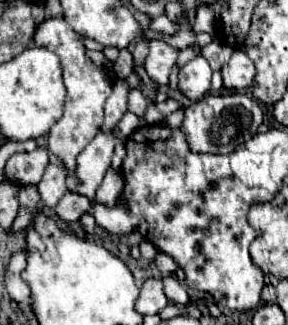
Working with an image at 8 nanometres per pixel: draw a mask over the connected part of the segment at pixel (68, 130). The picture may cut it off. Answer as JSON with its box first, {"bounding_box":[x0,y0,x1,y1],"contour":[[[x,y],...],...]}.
{"bounding_box":[35,17,113,171],"contour":[[[53,17],[43,21],[35,31],[35,45],[51,49],[55,55],[59,55],[63,65],[63,81],[67,87],[65,97],[65,113],[63,117],[51,127],[49,131],[49,151],[55,153],[61,163],[67,167],[67,171],[75,171],[75,159],[77,155],[91,143],[95,133],[99,133],[103,125],[103,107],[105,99],[111,95],[113,81],[107,75],[103,67],[97,67],[87,55],[85,45],[81,41],[81,35],[75,33],[63,17]]]}

